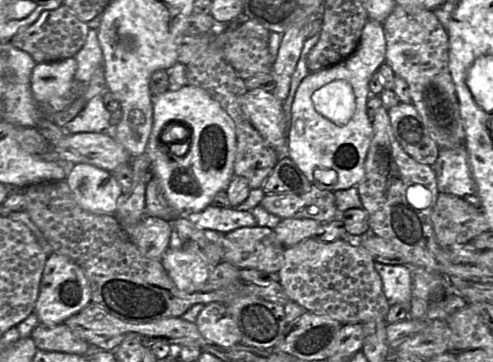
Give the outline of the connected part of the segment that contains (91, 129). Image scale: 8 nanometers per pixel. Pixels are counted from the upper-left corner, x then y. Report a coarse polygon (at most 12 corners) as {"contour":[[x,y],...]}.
{"contour":[[93,97],[64,132],[106,134],[111,113]]}

